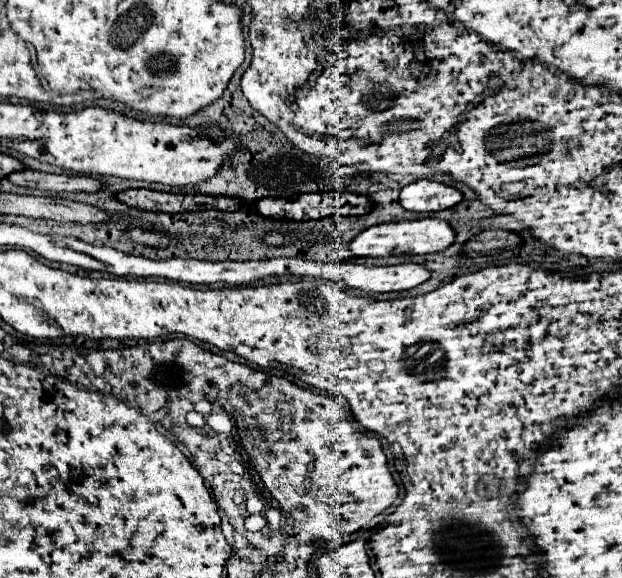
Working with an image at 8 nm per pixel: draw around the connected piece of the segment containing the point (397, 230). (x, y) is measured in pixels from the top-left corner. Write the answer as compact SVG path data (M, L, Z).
M414 219L414 221L398 221L398 223L384 223L374 225L366 231L362 231L354 241L348 243L350 251L356 257L388 257L388 255L416 255L416 253L436 253L444 251L456 241L456 231L448 221L442 219Z

